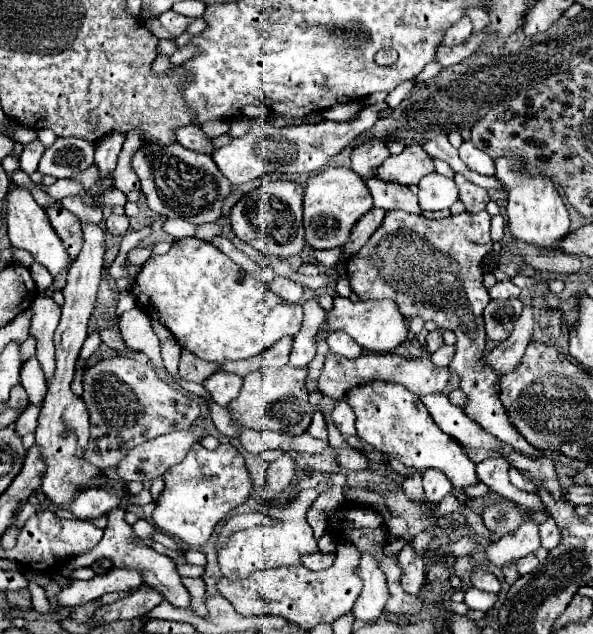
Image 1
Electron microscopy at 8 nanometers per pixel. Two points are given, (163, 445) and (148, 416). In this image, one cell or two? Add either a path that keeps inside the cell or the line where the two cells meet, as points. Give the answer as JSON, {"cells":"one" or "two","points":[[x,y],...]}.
{"cells":"two","points":[[116,467],[128,455],[128,452],[132,451],[132,448],[141,446],[154,438],[158,438],[158,436],[192,427]]}

